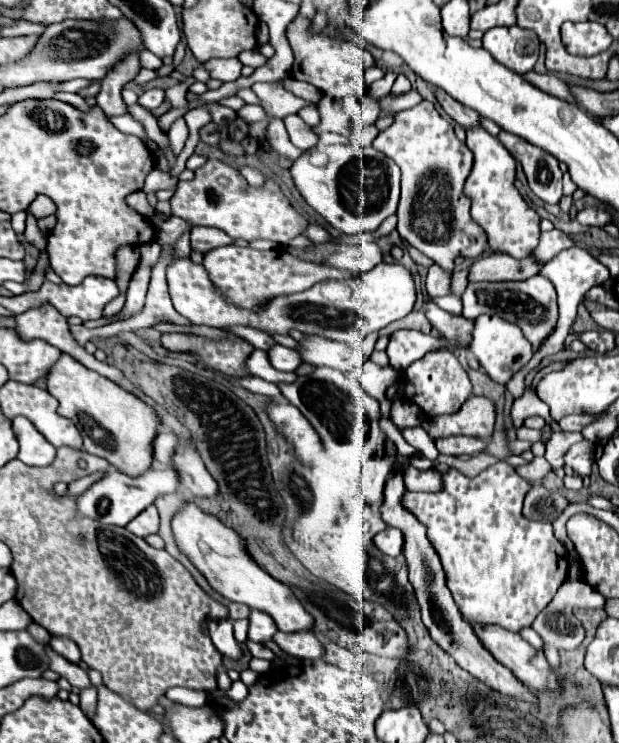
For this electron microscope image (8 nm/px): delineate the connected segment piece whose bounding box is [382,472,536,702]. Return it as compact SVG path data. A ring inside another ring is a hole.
M400 472L392 474L392 478L386 482L386 490L384 490L384 504L382 504L382 518L388 526L398 528L404 536L404 546L402 546L402 554L406 558L408 570L410 570L410 584L414 586L416 592L416 600L420 604L422 610L422 622L428 628L430 636L436 640L436 644L448 652L458 666L462 666L464 670L468 670L472 676L476 676L478 680L482 680L486 686L490 686L492 690L498 690L500 694L506 694L518 702L536 702L534 694L516 680L516 676L502 666L500 662L494 660L494 656L482 646L482 642L478 640L478 636L474 634L472 626L468 622L464 622L462 614L458 612L452 594L446 586L446 576L442 570L442 564L438 560L438 554L434 552L432 544L426 538L426 528L422 528L422 524L418 524L418 520L414 520L414 516L410 512L406 512L406 508L402 508L402 492L406 492L404 484L402 484L402 476Z

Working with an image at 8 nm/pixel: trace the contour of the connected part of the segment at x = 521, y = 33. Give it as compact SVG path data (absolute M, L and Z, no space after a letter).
M518 26L492 28L484 34L484 50L488 50L500 64L516 74L526 74L538 60L540 40L534 32Z

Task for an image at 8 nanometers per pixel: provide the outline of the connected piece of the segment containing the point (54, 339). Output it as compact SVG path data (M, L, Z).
M34 308L30 312L18 314L16 316L16 332L22 340L36 340L38 338L38 340L44 340L44 342L56 346L60 352L70 354L86 368L90 368L90 370L94 370L94 372L106 376L108 380L126 388L124 374L118 368L114 368L106 362L98 362L92 354L88 354L84 350L84 346L80 346L72 338L68 320L60 312L54 312L54 308Z

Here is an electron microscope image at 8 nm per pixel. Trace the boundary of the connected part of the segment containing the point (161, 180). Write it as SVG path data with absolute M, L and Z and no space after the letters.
M152 170L146 178L146 186L144 192L152 192L152 190L164 190L164 188L172 188L178 184L178 178L172 178L168 172L160 172L160 170Z

